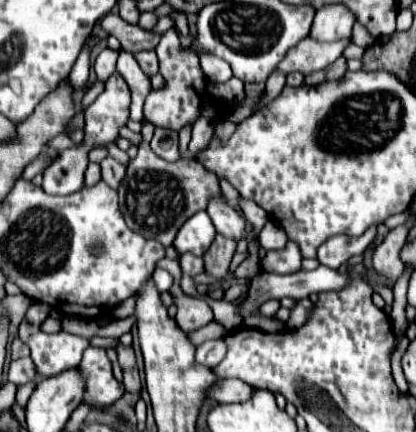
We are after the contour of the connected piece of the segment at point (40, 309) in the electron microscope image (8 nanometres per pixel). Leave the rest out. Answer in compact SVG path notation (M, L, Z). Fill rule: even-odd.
M34 302L22 324L20 324L20 340L24 344L30 346L32 350L32 360L36 364L36 372L38 372L38 380L44 380L44 378L52 378L52 376L58 376L66 370L72 370L72 368L78 368L80 360L82 360L82 352L84 348L88 346L88 340L82 338L82 336L74 336L74 334L68 334L68 332L58 332L58 334L44 334L38 330L38 326L41 326L43 321L49 317L50 306L42 304L42 302Z

